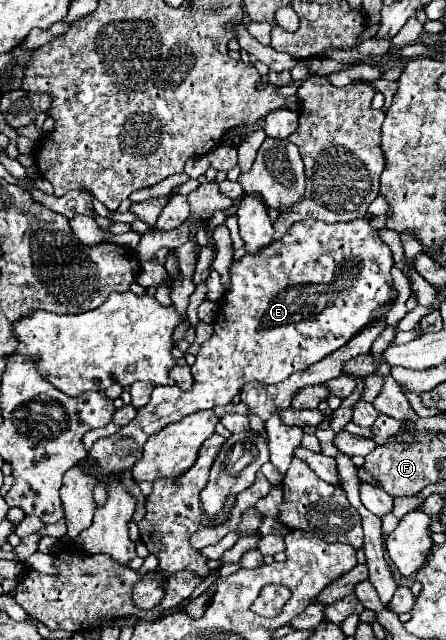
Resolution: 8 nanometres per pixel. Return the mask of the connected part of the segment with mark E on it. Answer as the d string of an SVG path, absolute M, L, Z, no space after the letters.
M363 215L349 223L325 223L319 219L305 219L295 223L281 239L273 241L257 259L245 255L231 265L231 291L225 295L217 321L213 323L215 333L201 345L193 373L193 387L183 391L175 386L157 386L151 393L151 401L139 409L137 419L121 427L115 435L99 439L87 453L93 461L89 475L107 479L113 473L131 469L143 455L145 441L159 433L165 425L181 421L183 417L227 405L249 381L259 383L281 383L297 371L321 361L329 353L337 351L359 331L385 317L391 303L397 299L391 277L393 257L391 249L381 241L379 231L371 227L371 215Z

